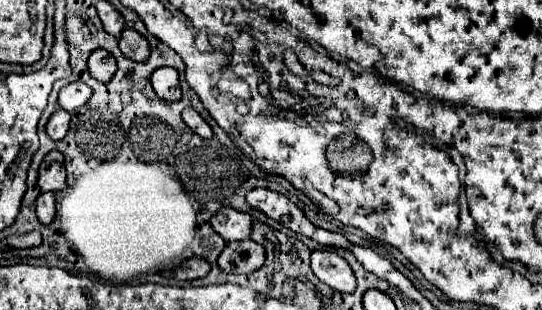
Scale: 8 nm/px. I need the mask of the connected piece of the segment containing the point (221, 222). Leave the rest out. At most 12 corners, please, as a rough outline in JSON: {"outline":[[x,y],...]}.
{"outline":[[222,208],[212,228],[226,240],[246,240],[252,232],[248,212]]}

